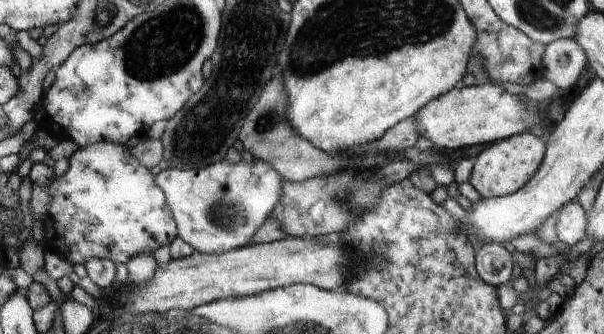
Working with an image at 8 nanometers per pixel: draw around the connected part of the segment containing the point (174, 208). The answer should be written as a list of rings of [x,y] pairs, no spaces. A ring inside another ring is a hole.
[[[224,159],[202,169],[180,170],[179,168],[170,167],[161,170],[160,173],[156,175],[156,183],[163,188],[164,195],[166,196],[166,203],[171,206],[171,214],[178,224],[178,237],[188,243],[190,247],[193,247],[194,251],[207,254],[221,254],[230,250],[252,245],[252,243],[254,243],[253,237],[255,236],[257,229],[270,218],[269,216],[272,215],[272,211],[274,211],[276,205],[281,201],[281,195],[284,193],[283,180],[283,176],[279,174],[279,171],[276,171],[275,167],[272,167],[272,164],[269,164],[264,160],[256,159],[251,163],[242,159],[238,163],[232,163]]]

